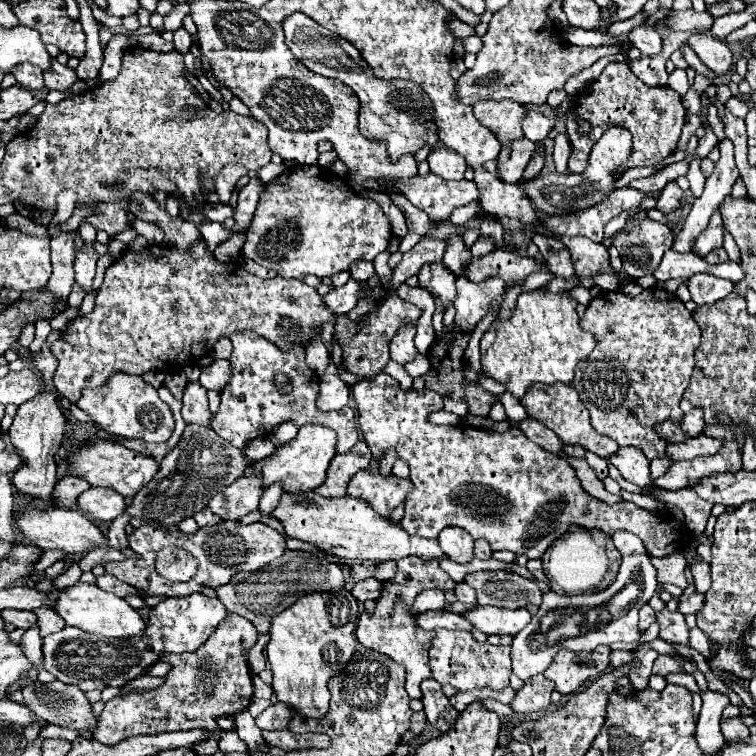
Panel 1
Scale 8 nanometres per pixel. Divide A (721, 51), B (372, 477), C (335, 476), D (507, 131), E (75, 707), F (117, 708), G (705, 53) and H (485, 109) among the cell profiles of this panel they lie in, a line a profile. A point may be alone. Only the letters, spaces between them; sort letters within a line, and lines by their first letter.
A G
B
C
D H
E
F

